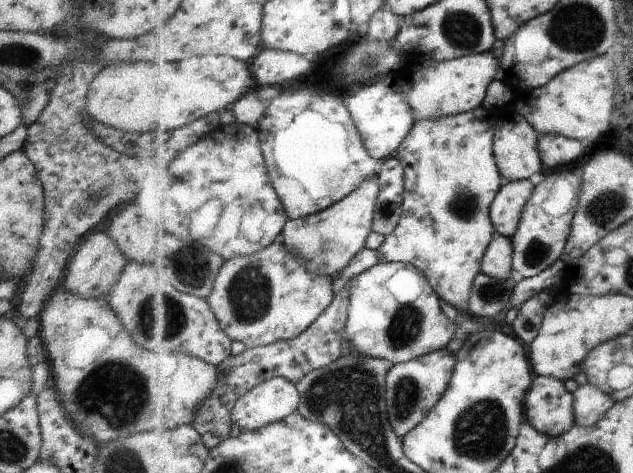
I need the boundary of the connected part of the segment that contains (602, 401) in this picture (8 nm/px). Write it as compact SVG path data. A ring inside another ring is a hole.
M590 382L578 387L574 395L576 396L576 424L584 427L597 426L597 423L600 423L617 403L611 393L603 391L601 387Z

